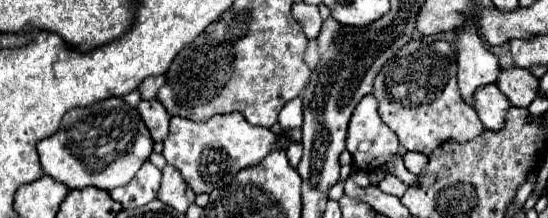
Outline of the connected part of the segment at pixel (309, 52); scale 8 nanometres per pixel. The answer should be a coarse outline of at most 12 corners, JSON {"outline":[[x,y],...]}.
{"outline":[[315,40],[308,42],[304,61],[314,71],[320,61]]}

